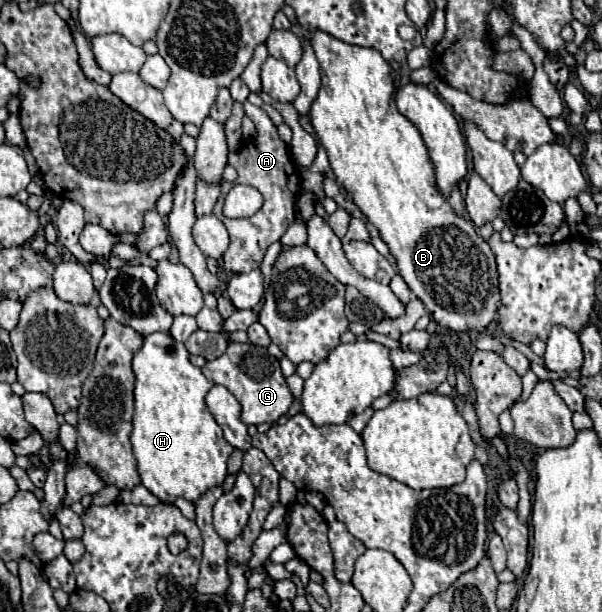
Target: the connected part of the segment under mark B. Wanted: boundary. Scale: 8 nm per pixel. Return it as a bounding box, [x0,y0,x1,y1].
[309,30,499,332]

